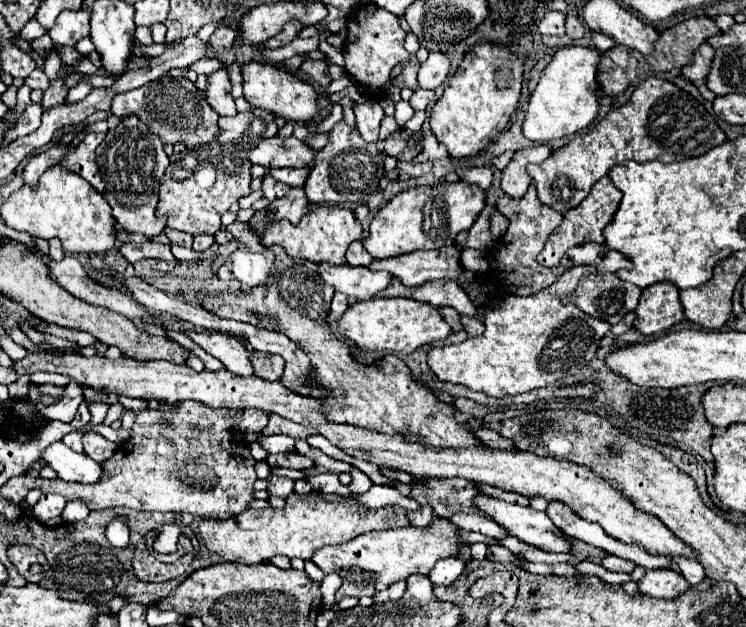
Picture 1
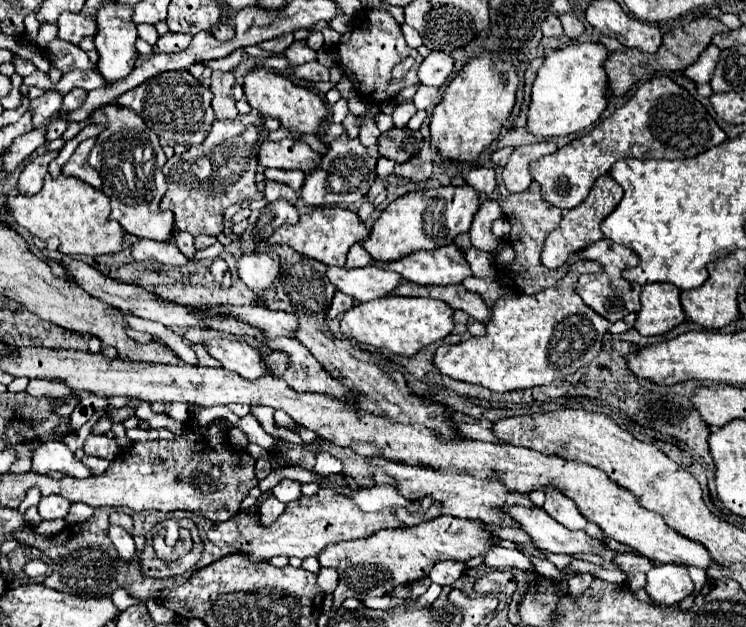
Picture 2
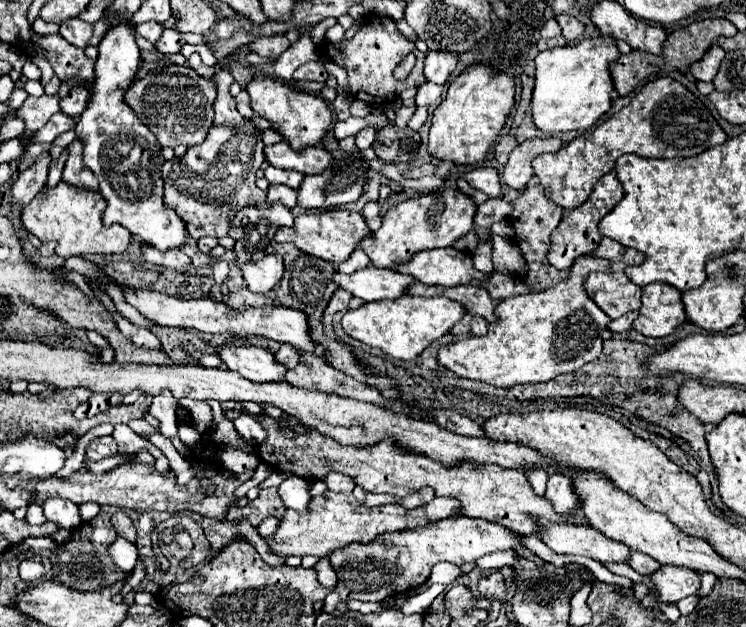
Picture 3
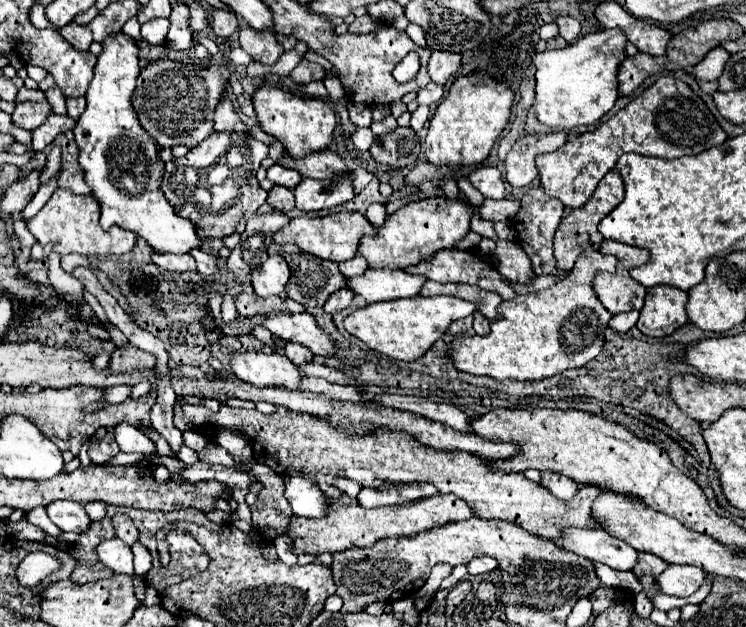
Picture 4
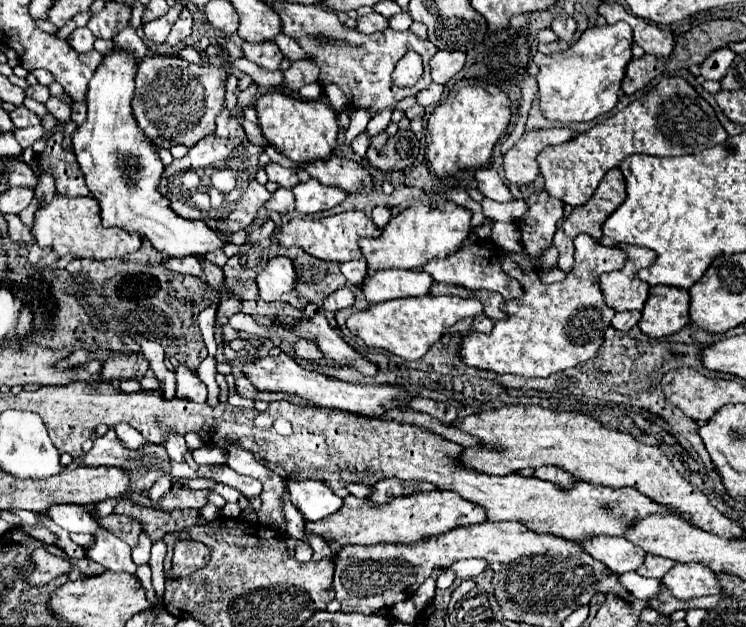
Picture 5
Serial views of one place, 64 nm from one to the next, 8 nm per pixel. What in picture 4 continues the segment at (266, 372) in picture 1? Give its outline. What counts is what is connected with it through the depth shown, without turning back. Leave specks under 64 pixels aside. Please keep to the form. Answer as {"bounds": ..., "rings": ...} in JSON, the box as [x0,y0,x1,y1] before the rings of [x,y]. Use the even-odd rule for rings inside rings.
{"bounds":[282,342,314,366],"rings":[[[288,342],[286,346],[284,346],[284,352],[282,352],[294,366],[300,366],[300,364],[304,364],[304,362],[308,362],[308,360],[312,360],[314,356],[312,356],[312,352],[310,350],[306,350],[302,344],[292,344],[292,342]]]}

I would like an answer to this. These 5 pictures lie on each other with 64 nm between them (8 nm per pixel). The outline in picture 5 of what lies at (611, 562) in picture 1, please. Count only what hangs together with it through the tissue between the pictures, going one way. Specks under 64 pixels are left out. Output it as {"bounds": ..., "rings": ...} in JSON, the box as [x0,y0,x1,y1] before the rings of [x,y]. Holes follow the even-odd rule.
{"bounds":[636,554,674,580],"rings":[[[646,554],[644,558],[644,564],[636,570],[640,576],[646,576],[646,578],[658,578],[662,580],[662,576],[674,566],[672,560],[666,560],[666,558],[660,558],[660,556],[652,556],[652,554]]]}

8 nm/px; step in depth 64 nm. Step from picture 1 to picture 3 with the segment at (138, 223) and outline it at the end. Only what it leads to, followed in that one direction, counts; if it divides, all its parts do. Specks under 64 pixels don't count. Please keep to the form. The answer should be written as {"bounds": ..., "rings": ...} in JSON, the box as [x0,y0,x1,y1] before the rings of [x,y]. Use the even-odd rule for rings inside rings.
{"bounds":[76,20,186,250],"rings":[[[118,20],[108,26],[108,32],[98,44],[96,80],[90,92],[90,102],[76,124],[78,140],[84,142],[84,164],[100,180],[100,194],[108,206],[104,224],[122,224],[130,234],[140,236],[142,242],[158,250],[180,248],[186,242],[184,222],[174,210],[162,204],[162,148],[156,136],[140,122],[136,112],[124,102],[126,90],[132,86],[134,74],[140,66],[140,50],[134,42],[132,20]]]}

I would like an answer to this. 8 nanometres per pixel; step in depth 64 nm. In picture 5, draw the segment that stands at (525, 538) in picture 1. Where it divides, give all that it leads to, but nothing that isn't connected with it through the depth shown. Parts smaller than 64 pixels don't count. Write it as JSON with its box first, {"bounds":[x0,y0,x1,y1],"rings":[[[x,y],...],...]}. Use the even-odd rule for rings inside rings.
{"bounds":[578,536,646,574],"rings":[[[592,536],[580,540],[578,544],[592,558],[600,560],[616,574],[634,572],[644,562],[646,556],[644,550],[630,544],[626,538],[618,538],[618,536]]]}

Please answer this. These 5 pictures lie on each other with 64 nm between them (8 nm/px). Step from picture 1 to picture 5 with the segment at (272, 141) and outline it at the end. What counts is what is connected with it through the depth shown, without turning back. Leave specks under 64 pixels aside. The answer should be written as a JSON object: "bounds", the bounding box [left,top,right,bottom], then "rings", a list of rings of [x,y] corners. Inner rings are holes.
{"bounds":[302,156,372,192],"rings":[[[330,156],[328,160],[314,160],[302,164],[302,168],[322,184],[344,188],[346,192],[354,192],[358,188],[358,180],[362,180],[362,188],[372,186],[372,178],[364,166],[352,162],[348,158]]]}

